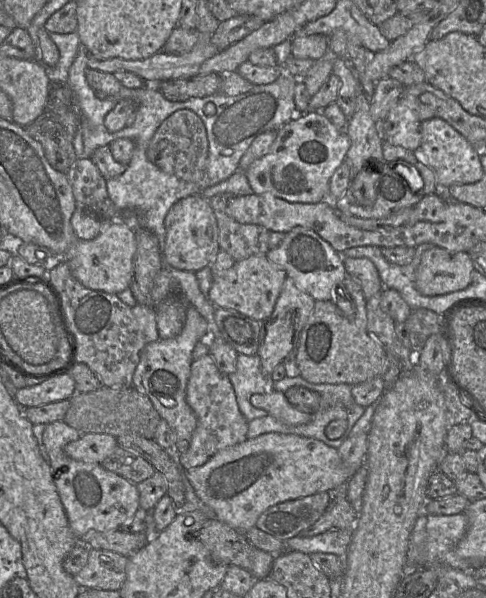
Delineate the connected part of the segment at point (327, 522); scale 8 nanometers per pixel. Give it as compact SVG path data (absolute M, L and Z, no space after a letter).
M346 485L343 490L334 491L329 506L322 516L308 529L297 536L312 537L329 530L353 530L358 513L346 496Z

